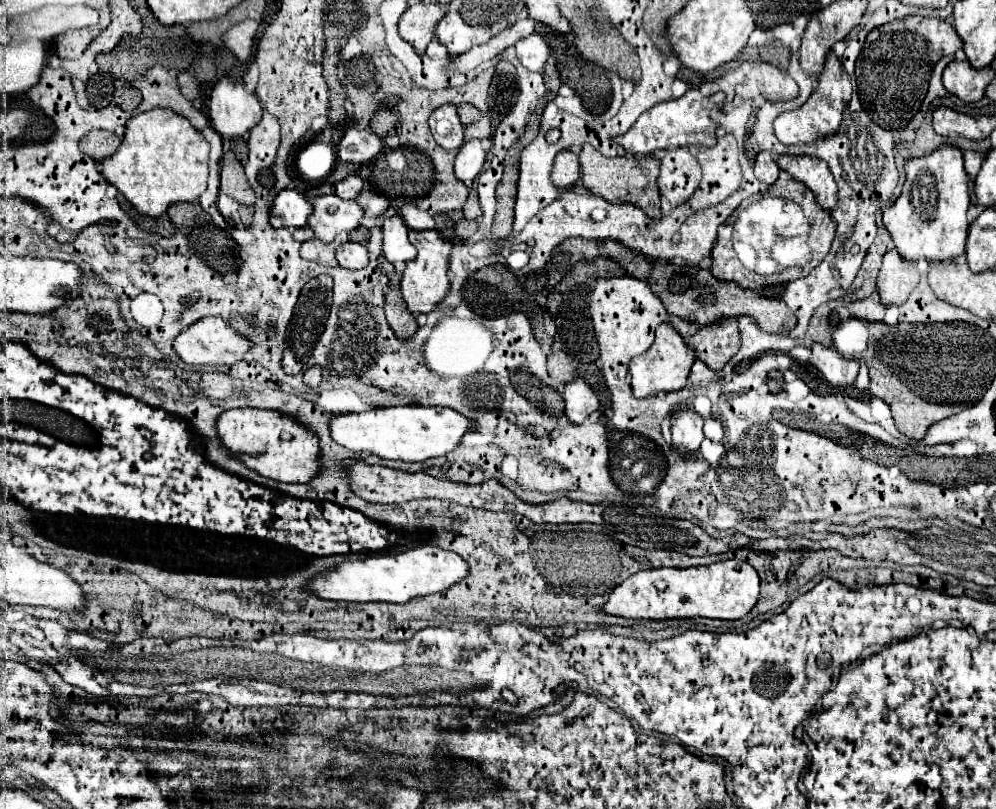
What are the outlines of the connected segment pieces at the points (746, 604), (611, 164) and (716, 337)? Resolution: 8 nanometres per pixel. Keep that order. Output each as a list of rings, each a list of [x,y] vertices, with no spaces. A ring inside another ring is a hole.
[[[719,561],[689,569],[651,569],[639,571],[623,581],[603,605],[603,611],[627,619],[675,619],[675,617],[711,617],[741,619],[759,601],[759,575],[743,561]],[[657,583],[663,583],[659,587]]]
[[[589,143],[583,145],[579,153],[579,165],[581,165],[581,181],[583,185],[593,193],[603,197],[609,203],[633,203],[635,207],[643,209],[643,213],[651,219],[661,217],[661,201],[659,201],[659,187],[657,187],[657,175],[659,175],[659,161],[653,157],[603,157],[595,147]]]
[[[729,317],[721,319],[715,325],[701,327],[693,337],[687,339],[687,345],[697,353],[697,359],[701,359],[709,369],[723,369],[741,345],[737,319]]]

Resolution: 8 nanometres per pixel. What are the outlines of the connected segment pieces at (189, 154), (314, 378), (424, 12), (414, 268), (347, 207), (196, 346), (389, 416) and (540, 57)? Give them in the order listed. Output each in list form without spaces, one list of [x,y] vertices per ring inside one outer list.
[[[151,109],[133,117],[127,123],[121,147],[117,149],[115,155],[101,161],[101,173],[111,185],[115,185],[127,197],[127,201],[139,213],[149,217],[161,217],[173,203],[181,201],[191,203],[199,199],[199,195],[207,189],[207,159],[209,159],[209,143],[197,129],[191,127],[187,119],[167,109]]]
[[[318,365],[310,367],[303,375],[303,382],[310,388],[317,388],[322,381],[322,369]]]
[[[415,3],[399,19],[399,35],[409,41],[417,55],[425,53],[427,43],[435,37],[435,27],[445,11],[439,3]]]
[[[409,231],[409,241],[415,245],[417,257],[411,263],[405,263],[403,277],[401,277],[401,293],[413,315],[429,313],[435,309],[437,303],[443,301],[443,297],[449,291],[447,265],[449,265],[451,243],[443,239],[437,231]]]
[[[335,193],[321,195],[313,201],[313,213],[309,215],[307,227],[313,229],[315,237],[323,243],[331,243],[337,233],[349,233],[359,227],[363,209],[357,201],[343,201]]]
[[[203,317],[197,323],[193,323],[191,327],[187,327],[185,331],[181,331],[181,335],[175,337],[173,341],[173,349],[175,353],[181,357],[183,363],[187,365],[233,365],[237,361],[241,361],[241,357],[249,351],[251,341],[237,335],[229,323],[225,323],[221,317]]]
[[[405,405],[405,409],[385,407],[363,413],[341,413],[329,419],[331,439],[353,453],[373,453],[381,459],[425,461],[445,455],[459,445],[459,439],[471,429],[471,421],[449,407]]]
[[[537,33],[525,39],[519,39],[515,43],[515,51],[517,51],[517,59],[521,61],[521,65],[529,71],[541,71],[549,57],[549,47],[543,41],[543,37]]]

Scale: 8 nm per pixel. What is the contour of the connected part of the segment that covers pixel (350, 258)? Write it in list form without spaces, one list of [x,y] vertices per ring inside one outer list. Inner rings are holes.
[[[353,241],[339,245],[337,255],[347,255],[347,269],[363,269],[369,263],[367,249],[359,243],[353,243]]]

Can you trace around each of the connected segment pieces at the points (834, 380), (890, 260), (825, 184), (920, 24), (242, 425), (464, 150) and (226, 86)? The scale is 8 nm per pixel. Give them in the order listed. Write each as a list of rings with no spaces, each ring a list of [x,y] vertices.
[[[815,343],[811,347],[809,363],[821,371],[821,375],[829,385],[835,385],[835,387],[853,385],[853,381],[859,375],[857,361],[845,359],[833,347],[823,347],[821,343]]]
[[[891,249],[883,257],[881,273],[877,277],[877,293],[883,305],[901,305],[907,301],[911,291],[919,283],[919,271],[913,263],[901,259],[901,255]]]
[[[781,155],[777,159],[777,165],[787,171],[795,181],[801,181],[807,185],[809,191],[815,193],[817,203],[831,211],[837,205],[837,183],[821,159],[805,157],[805,155]]]
[[[909,17],[873,29],[867,35],[867,41],[855,63],[857,95],[863,99],[871,121],[879,123],[883,131],[917,131],[917,127],[923,125],[925,113],[929,111],[933,99],[949,97],[941,85],[939,89],[931,89],[929,77],[941,55],[953,55],[955,47],[961,47],[959,35],[941,19]]]
[[[229,409],[223,411],[217,425],[217,439],[231,455],[235,455],[245,467],[259,475],[281,483],[309,483],[319,471],[317,451],[319,439],[293,419],[265,409]]]
[[[471,139],[461,145],[455,157],[455,177],[469,185],[479,175],[483,163],[485,163],[485,151],[481,147],[481,141]]]
[[[223,77],[211,91],[209,119],[217,133],[225,137],[243,137],[261,121],[261,103],[247,93],[243,81]]]

